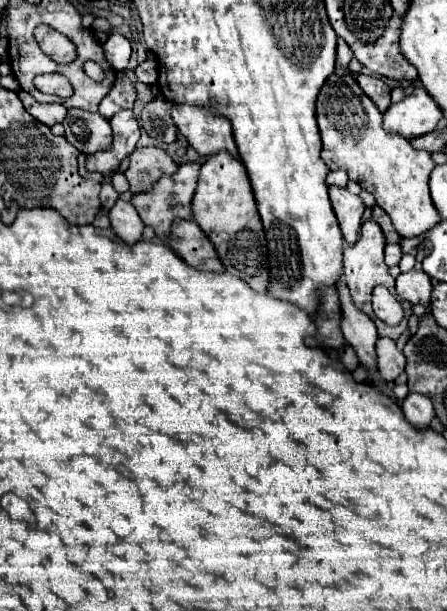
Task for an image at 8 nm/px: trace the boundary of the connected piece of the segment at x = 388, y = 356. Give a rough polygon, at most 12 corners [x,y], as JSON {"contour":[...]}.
{"contour":[[378,338],[376,362],[386,382],[406,366],[404,354],[390,338]]}

